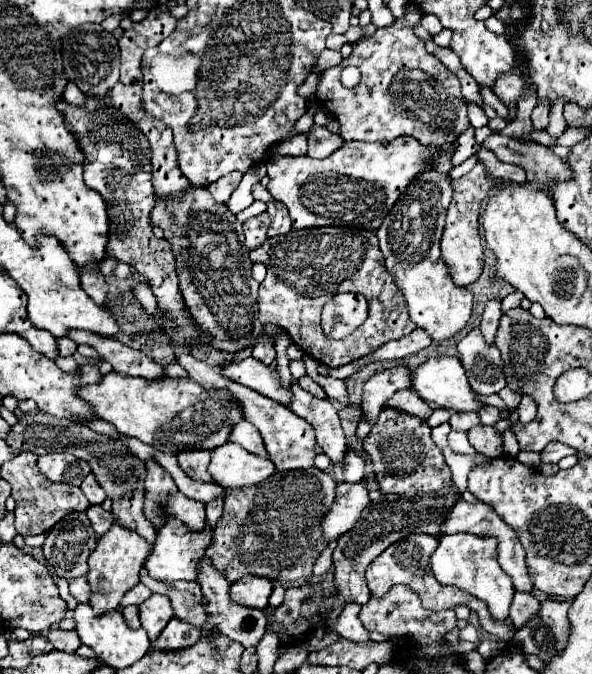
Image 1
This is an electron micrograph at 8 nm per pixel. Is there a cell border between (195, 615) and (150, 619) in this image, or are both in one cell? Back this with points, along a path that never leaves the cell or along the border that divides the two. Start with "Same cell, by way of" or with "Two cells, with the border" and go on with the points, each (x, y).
Two cells, with the border (152, 593), (160, 593), (161, 595), (166, 595), (167, 597), (169, 597), (171, 607), (173, 608), (174, 618)

